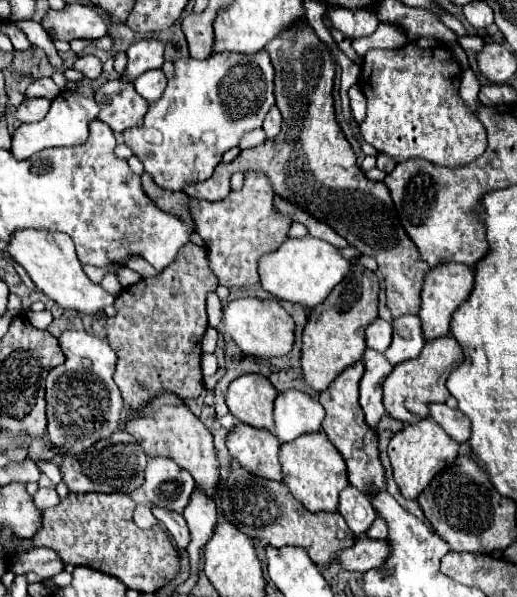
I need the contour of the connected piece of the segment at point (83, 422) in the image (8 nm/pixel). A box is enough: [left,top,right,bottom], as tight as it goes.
[47,331,121,453]

